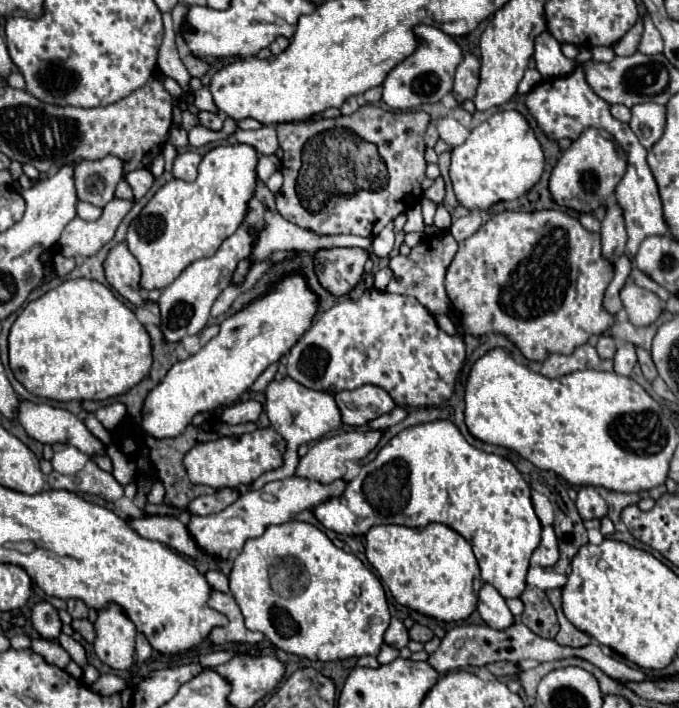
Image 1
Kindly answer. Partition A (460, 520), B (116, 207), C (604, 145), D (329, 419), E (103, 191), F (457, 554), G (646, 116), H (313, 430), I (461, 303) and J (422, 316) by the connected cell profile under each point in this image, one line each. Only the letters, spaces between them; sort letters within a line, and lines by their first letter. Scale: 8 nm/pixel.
A
B
C
D H
E
F
G
I
J

